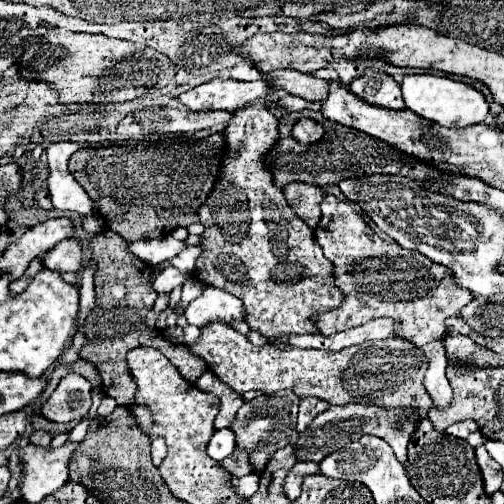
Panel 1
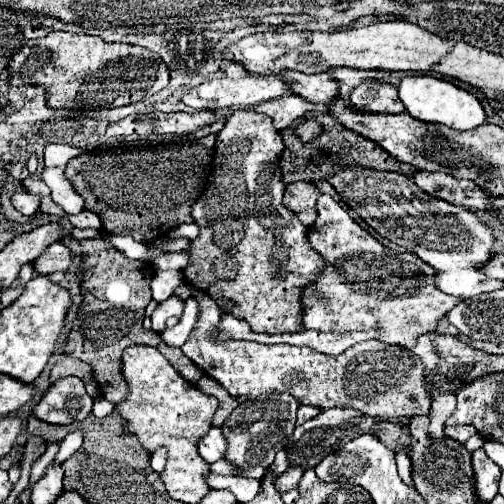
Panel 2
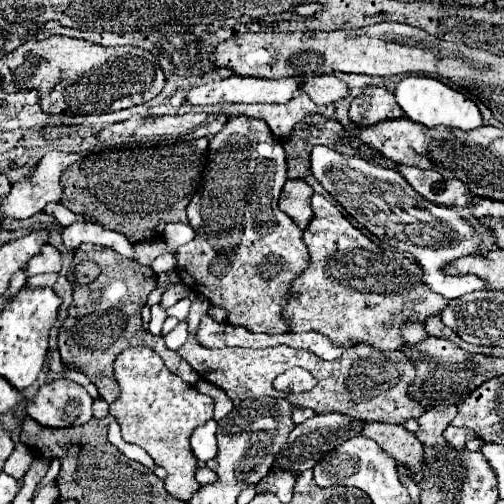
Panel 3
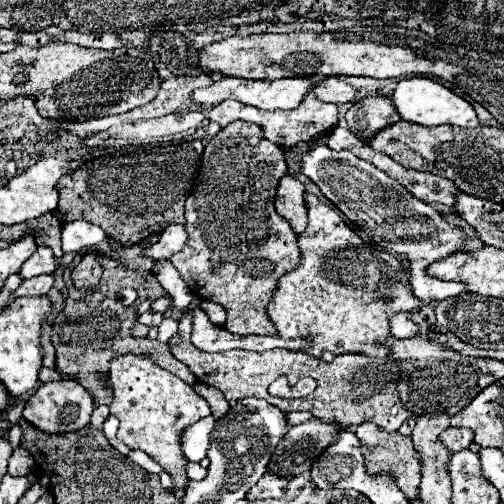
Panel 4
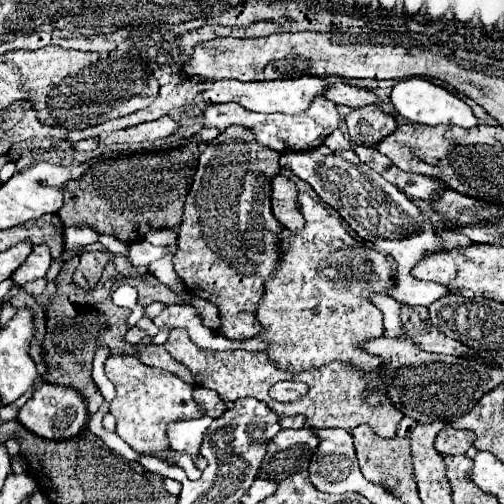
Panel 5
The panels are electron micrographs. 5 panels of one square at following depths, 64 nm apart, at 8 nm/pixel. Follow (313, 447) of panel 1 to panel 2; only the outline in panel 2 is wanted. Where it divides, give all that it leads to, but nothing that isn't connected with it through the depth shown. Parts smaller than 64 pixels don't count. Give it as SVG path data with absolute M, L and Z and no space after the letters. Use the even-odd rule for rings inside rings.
M352 408L322 410L316 418L296 426L292 440L284 448L288 462L292 466L300 466L300 468L316 468L316 464L320 464L320 460L324 456L340 450L348 440L362 436L364 432L368 432L368 428L372 428L372 424L376 424L376 420L372 420L370 416L360 416L358 412L352 412ZM400 452L396 456L396 462L398 462L398 474L400 474L402 482L414 488L414 482L412 482L412 462L408 460L408 456L404 456L404 452Z

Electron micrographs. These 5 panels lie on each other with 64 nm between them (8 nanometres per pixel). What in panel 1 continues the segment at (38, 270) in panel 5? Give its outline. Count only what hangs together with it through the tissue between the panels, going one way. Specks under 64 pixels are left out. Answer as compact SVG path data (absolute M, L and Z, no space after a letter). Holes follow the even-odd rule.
M66 238L44 254L42 264L52 272L76 272L82 262L82 250L76 240Z

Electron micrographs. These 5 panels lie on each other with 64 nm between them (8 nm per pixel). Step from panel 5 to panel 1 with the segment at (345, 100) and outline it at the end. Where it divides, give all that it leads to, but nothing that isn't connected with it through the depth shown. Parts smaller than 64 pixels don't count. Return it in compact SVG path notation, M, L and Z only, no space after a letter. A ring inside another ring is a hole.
M292 68L270 72L266 76L266 80L270 84L276 84L278 90L286 90L288 94L300 96L300 98L310 100L310 102L322 102L322 100L326 100L328 88L330 88L328 80L320 80L316 76L302 74L302 72L296 72Z

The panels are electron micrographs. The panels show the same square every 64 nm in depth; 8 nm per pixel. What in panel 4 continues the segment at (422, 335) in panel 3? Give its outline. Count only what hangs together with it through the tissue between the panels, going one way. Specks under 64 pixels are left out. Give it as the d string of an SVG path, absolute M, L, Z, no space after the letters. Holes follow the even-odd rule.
M398 312L390 316L390 330L394 338L412 338L418 332L418 326L406 318L406 312Z

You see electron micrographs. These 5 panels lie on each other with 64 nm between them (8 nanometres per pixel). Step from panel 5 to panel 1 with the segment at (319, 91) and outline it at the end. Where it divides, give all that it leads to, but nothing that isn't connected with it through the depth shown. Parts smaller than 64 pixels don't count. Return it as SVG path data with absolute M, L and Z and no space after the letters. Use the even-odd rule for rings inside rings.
M210 80L204 82L184 94L180 94L180 102L188 110L226 110L236 112L238 108L246 108L266 96L270 96L274 88L264 80L256 82L238 82L238 80Z

